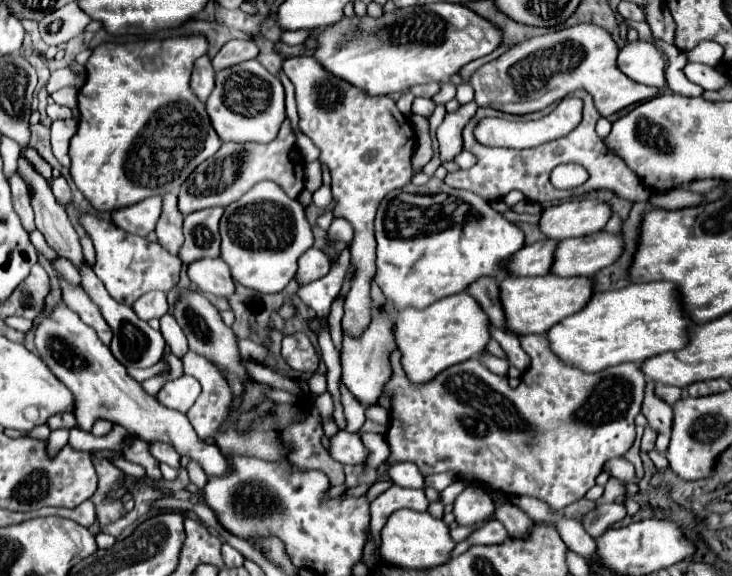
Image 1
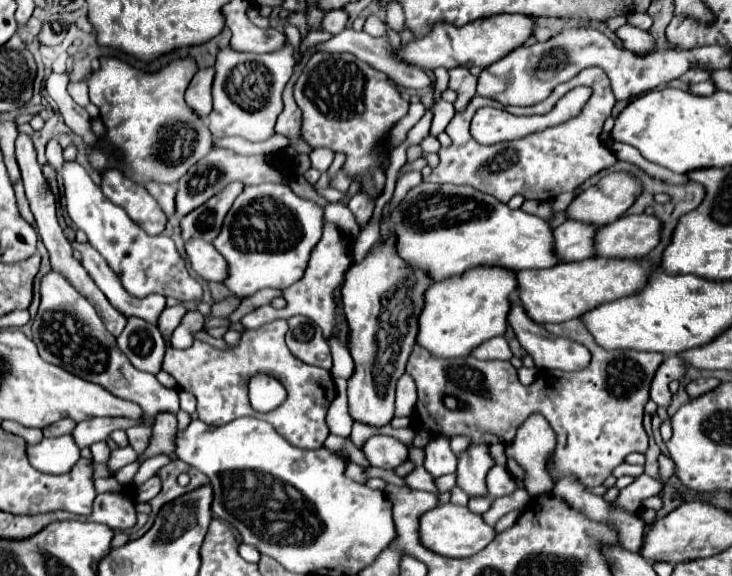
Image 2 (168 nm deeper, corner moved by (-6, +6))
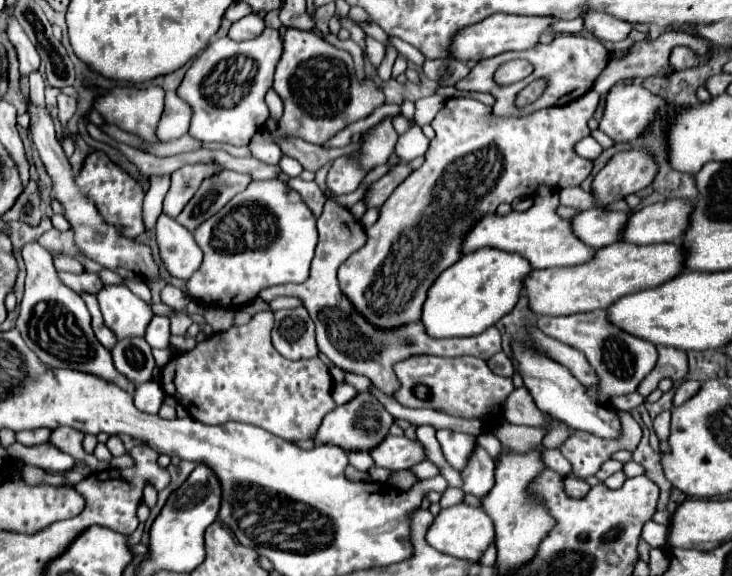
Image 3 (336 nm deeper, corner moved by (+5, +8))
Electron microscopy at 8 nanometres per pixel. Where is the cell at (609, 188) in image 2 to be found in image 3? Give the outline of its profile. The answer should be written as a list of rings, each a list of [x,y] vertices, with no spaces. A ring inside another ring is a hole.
[[[646,150],[618,152],[594,178],[594,196],[600,204],[622,200],[652,184],[658,174],[656,160]]]

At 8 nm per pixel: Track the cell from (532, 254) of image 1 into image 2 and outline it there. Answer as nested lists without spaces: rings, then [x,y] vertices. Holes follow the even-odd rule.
[[[563,222],[553,230],[555,256],[561,262],[575,262],[593,256],[595,226],[583,222]]]

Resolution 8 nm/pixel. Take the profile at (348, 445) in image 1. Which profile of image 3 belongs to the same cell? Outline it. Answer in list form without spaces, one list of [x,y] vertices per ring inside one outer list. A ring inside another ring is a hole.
[[[388,436],[378,448],[370,452],[376,466],[388,470],[406,470],[426,460],[426,450],[420,440],[410,440],[406,436]]]

